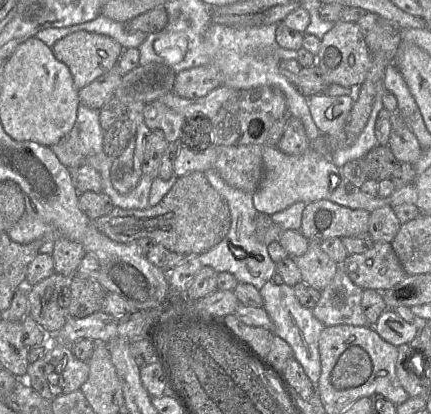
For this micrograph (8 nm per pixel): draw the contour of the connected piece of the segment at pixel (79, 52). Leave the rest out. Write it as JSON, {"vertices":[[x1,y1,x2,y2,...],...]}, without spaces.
{"vertices":[[86,31,68,34,52,46,55,58,69,68,78,90,110,71,124,50,113,38]]}

